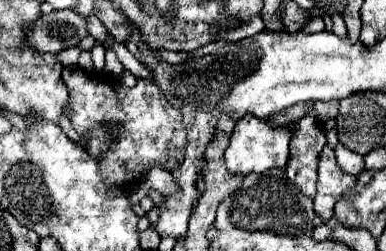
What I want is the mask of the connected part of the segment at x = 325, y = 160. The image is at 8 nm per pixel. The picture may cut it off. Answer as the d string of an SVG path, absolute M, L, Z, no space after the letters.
M325 147L319 157L319 183L315 195L315 213L327 223L333 217L335 203L355 187L357 179L347 175L335 161L335 153L331 147Z

